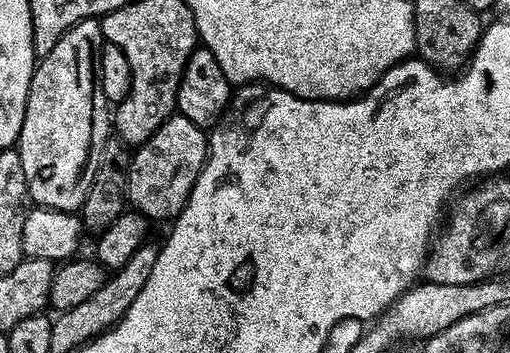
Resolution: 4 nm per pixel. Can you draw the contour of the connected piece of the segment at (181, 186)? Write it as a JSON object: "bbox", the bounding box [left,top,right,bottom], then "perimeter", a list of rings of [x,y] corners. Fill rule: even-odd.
{"bbox":[127,113,208,223],"perimeter":[[[174,113],[142,146],[132,151],[127,183],[127,198],[132,209],[149,220],[158,218],[168,223],[176,219],[191,196],[208,154],[206,131],[191,124],[182,114]]]}

